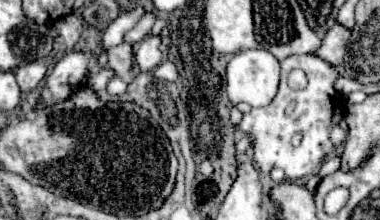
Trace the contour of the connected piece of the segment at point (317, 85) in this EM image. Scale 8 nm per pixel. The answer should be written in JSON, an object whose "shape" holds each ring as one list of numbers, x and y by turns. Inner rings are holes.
{"shape":[[314,54,290,56,282,60,282,78,276,98,264,108,252,108,248,114,244,114,238,126,242,132,254,136,254,162,262,172,282,168,286,180,300,180,304,176,318,174,322,160,334,152,334,144,330,142,328,134,344,116,344,98,332,86,336,76,336,70],[294,68,306,72,308,86,304,90,292,90,286,82,288,72]]}

